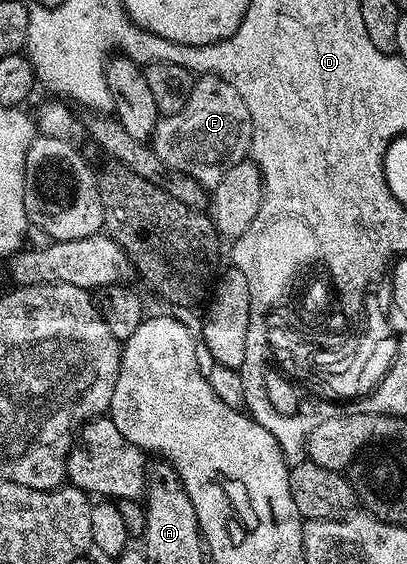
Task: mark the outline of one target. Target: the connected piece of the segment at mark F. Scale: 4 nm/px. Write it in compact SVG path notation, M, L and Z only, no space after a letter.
M206 73L194 80L191 99L183 111L158 120L151 134L151 148L166 169L212 187L221 182L227 170L249 157L252 130L251 115L247 103L239 99L239 91L214 73Z

